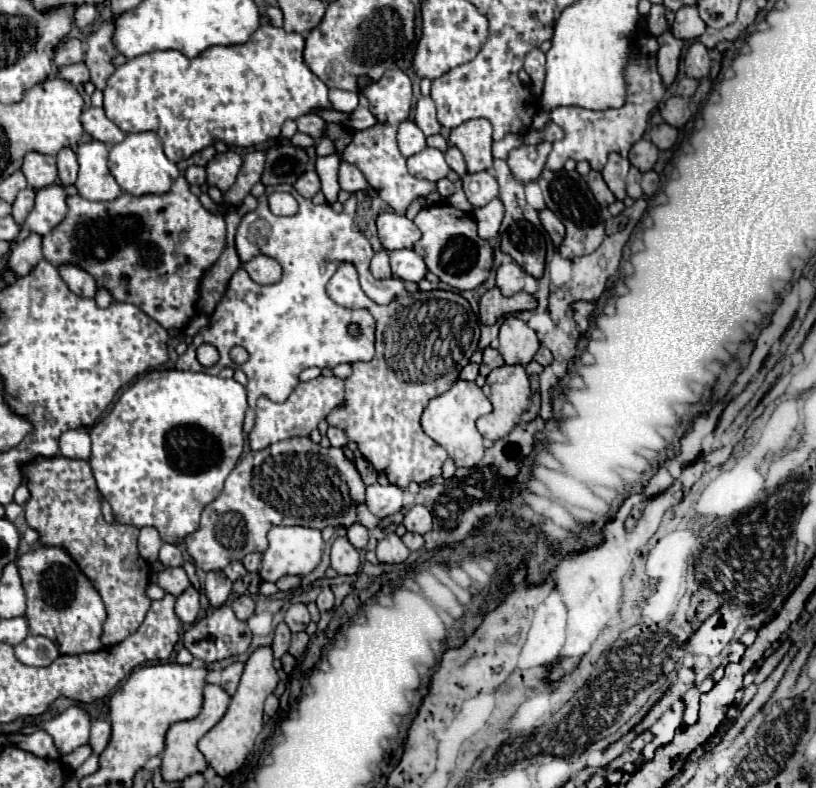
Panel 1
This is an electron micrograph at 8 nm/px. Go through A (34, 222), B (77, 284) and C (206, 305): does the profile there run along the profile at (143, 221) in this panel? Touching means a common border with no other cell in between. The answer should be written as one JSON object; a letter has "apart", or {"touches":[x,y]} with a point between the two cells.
{"A":{"touches":[63,218]},"B":{"touches":[81,268]},"C":{"touches":[216,261]}}

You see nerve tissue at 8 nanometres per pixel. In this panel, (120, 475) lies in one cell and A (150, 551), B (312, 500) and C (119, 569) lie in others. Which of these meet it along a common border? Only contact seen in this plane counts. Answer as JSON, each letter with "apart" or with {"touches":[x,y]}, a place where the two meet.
{"A":{"touches":[155,529]},"B":{"touches":[213,500]},"C":{"touches":[95,480]}}

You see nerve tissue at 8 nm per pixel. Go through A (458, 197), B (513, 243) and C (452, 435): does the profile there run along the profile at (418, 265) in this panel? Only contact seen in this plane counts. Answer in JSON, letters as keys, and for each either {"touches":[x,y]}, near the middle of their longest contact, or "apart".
{"A":"apart","B":"apart","C":"apart"}

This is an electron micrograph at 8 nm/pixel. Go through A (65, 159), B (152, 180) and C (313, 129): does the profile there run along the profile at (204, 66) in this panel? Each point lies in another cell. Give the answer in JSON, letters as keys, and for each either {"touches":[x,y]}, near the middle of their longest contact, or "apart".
{"A":"apart","B":{"touches":[160,140]},"C":{"touches":[302,115]}}

